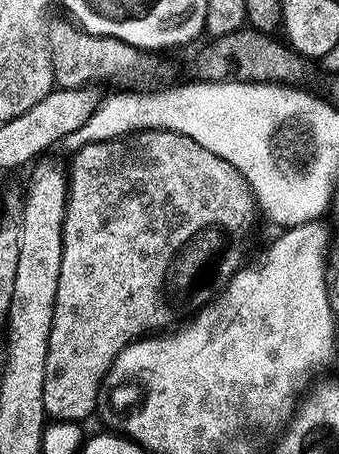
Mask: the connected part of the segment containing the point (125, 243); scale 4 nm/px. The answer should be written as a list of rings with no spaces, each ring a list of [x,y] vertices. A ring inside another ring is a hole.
[[[137,131],[129,137],[85,144],[75,150],[72,157],[74,160],[68,163],[68,182],[66,184],[60,285],[56,285],[56,305],[46,354],[48,378],[44,389],[44,405],[46,414],[51,420],[81,424],[89,415],[93,416],[97,412],[98,394],[102,391],[102,382],[118,360],[121,351],[130,343],[135,343],[138,339],[149,336],[151,333],[162,333],[173,328],[183,317],[205,307],[215,298],[216,293],[221,292],[238,274],[243,266],[242,254],[246,251],[246,238],[249,237],[250,226],[254,223],[256,200],[253,191],[250,190],[249,181],[240,173],[240,169],[236,169],[236,165],[228,165],[228,161],[224,161],[224,157],[216,157],[216,153],[204,149],[204,145],[200,145],[200,141],[192,141],[192,137],[184,137],[184,133]]]

